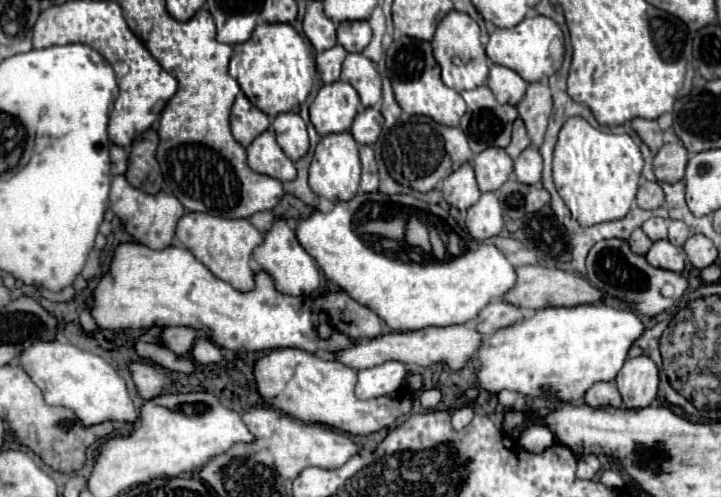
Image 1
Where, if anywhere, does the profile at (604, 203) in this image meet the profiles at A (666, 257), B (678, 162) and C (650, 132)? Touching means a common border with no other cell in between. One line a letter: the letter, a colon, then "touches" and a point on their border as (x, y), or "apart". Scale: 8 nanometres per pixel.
A: apart
B: touches (653, 170)
C: touches (633, 129)

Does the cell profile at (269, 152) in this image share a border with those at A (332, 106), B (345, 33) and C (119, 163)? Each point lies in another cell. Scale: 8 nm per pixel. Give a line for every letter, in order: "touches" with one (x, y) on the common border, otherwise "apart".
A: apart
B: apart
C: apart

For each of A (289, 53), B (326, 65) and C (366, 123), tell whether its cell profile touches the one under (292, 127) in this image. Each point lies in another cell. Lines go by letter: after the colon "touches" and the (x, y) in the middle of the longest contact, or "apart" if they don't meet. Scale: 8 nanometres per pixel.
A: touches (284, 112)
B: apart
C: apart

